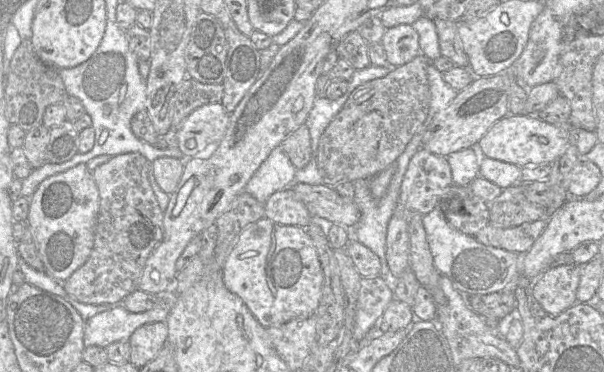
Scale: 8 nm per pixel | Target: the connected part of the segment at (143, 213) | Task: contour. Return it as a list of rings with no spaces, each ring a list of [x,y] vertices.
[[[139,152],[112,156],[109,161],[92,171],[99,192],[99,211],[95,225],[94,245],[87,261],[79,267],[63,286],[67,294],[85,304],[122,303],[123,299],[138,289],[139,280],[148,257],[163,239],[164,211],[160,209],[150,185],[149,162]]]

